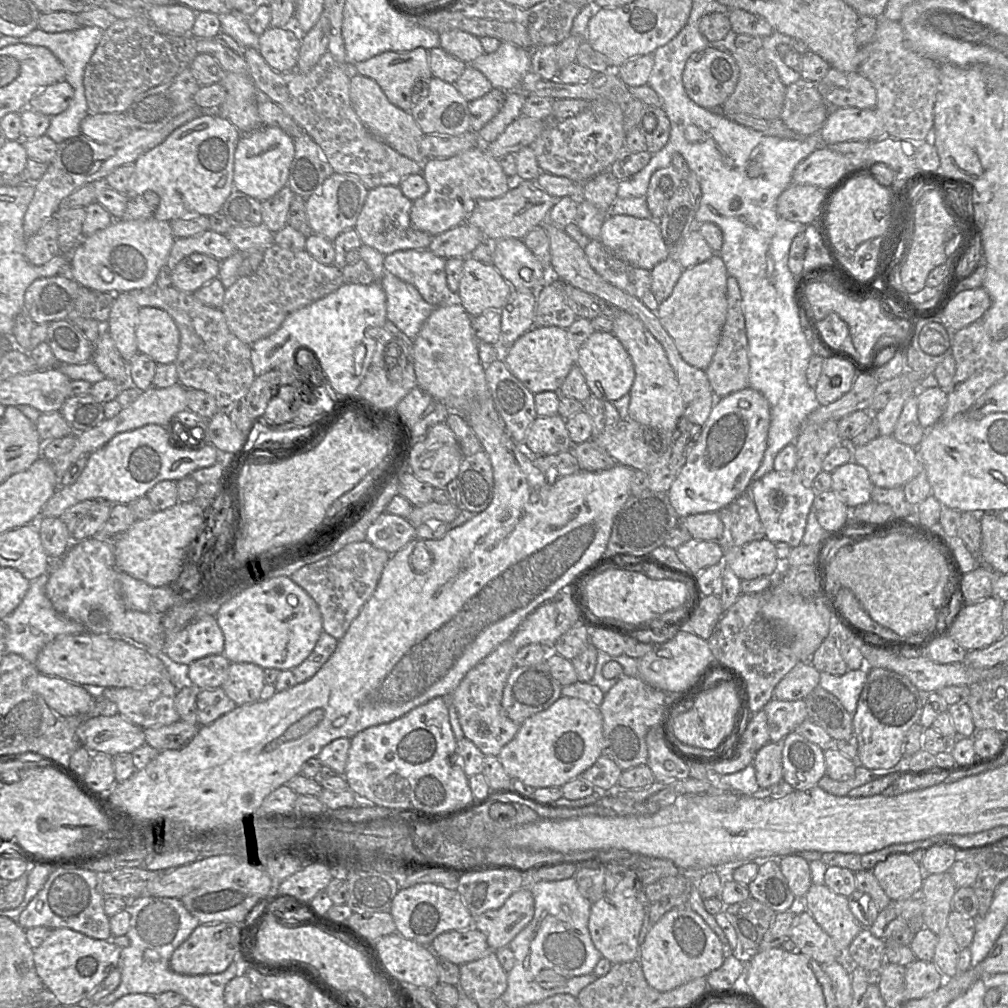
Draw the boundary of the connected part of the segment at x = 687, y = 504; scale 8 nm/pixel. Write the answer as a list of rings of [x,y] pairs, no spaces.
[[[752,387],[717,398],[698,441],[667,492],[679,518],[718,512],[747,490],[767,448],[769,426],[769,403]]]

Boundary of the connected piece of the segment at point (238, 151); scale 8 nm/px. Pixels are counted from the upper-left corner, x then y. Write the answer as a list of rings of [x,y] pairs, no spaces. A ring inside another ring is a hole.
[[[262,125],[242,134],[234,152],[234,189],[259,201],[273,197],[287,186],[293,156],[294,139],[279,127]]]

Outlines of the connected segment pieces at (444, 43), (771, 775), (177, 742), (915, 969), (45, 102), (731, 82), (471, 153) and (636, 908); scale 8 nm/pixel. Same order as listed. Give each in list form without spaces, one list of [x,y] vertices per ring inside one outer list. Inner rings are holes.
[[[453,29],[439,34],[440,47],[465,63],[486,53],[478,37]]]
[[[783,740],[769,741],[755,752],[753,766],[761,789],[768,789],[782,778]]]
[[[179,720],[169,725],[145,728],[145,743],[158,751],[179,749],[190,743],[199,726]]]
[[[915,959],[905,967],[905,1000],[920,999],[935,992],[944,980],[932,961]]]
[[[67,81],[51,84],[40,90],[29,102],[28,107],[48,116],[57,115],[67,109],[74,90]]]
[[[706,47],[693,52],[686,61],[682,82],[686,94],[697,105],[713,110],[720,108],[735,90],[739,77],[739,68],[729,52]]]
[[[480,142],[475,148],[465,150],[449,158],[428,158],[422,165],[422,174],[428,190],[413,201],[410,219],[413,227],[431,236],[443,233],[467,221],[478,199],[494,199],[505,195],[511,188],[512,180],[505,174],[497,158],[492,156],[485,144]]]
[[[605,892],[600,900],[591,905],[588,930],[594,946],[612,964],[638,960],[638,938],[644,916],[644,906],[635,894]]]

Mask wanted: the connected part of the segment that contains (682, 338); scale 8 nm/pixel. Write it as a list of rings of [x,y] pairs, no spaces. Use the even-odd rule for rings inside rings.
[[[715,253],[710,259],[684,269],[672,294],[660,303],[656,311],[682,358],[704,371],[712,361],[726,320],[728,277],[722,258]]]

